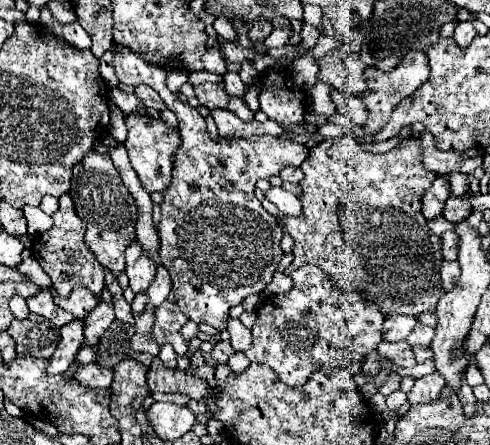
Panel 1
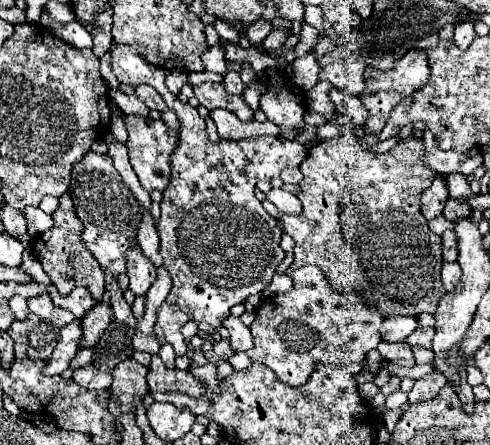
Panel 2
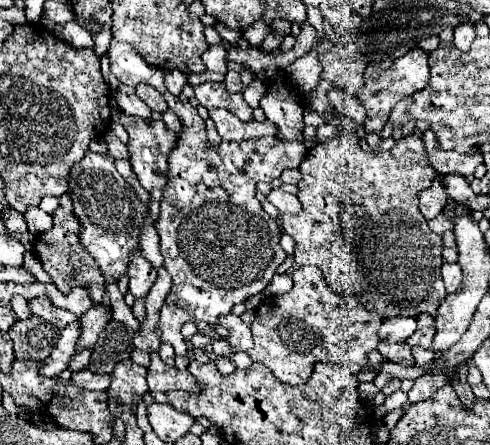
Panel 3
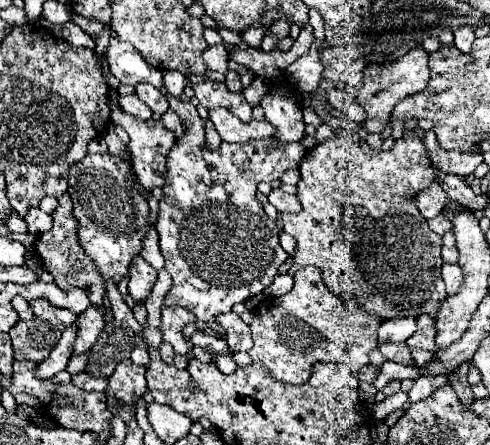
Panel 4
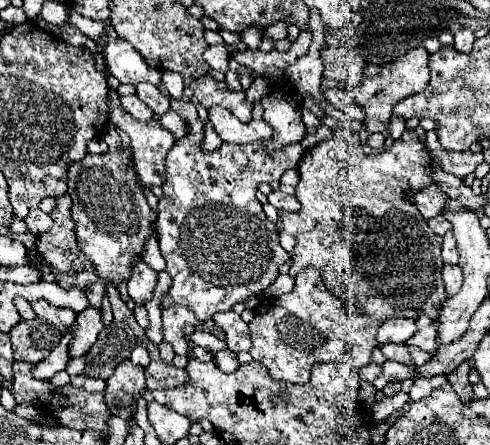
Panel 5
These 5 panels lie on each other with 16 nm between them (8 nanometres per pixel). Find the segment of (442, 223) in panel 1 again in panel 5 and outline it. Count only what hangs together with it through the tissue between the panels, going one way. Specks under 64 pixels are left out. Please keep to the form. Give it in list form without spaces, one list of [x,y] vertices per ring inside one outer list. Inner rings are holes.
[[[438,214],[438,216],[432,218],[432,220],[428,220],[428,226],[430,226],[438,236],[444,236],[444,234],[452,228],[452,224],[448,224],[448,220],[446,220],[442,214]]]

